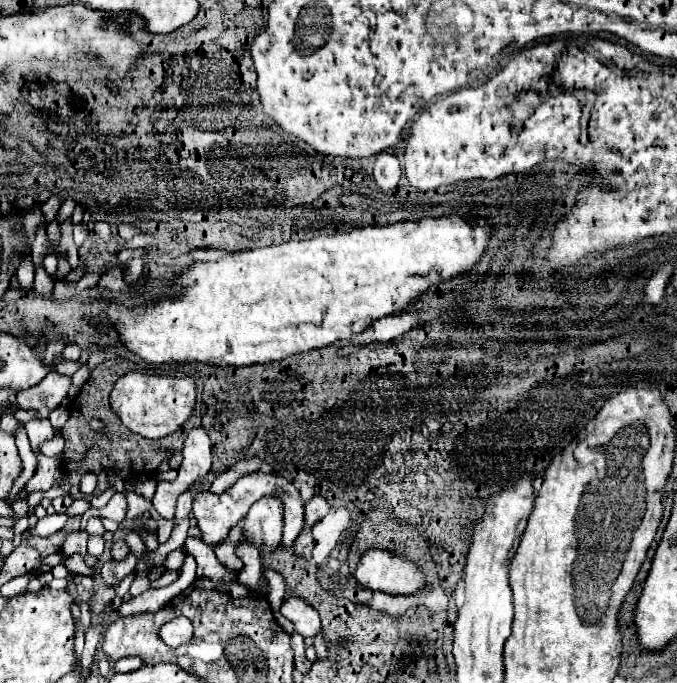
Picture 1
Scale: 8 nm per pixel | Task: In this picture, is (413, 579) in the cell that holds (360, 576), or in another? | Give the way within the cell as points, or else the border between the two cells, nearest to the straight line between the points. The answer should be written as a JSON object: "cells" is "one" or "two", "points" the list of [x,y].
{"cells":"one","points":[[376,578]]}

